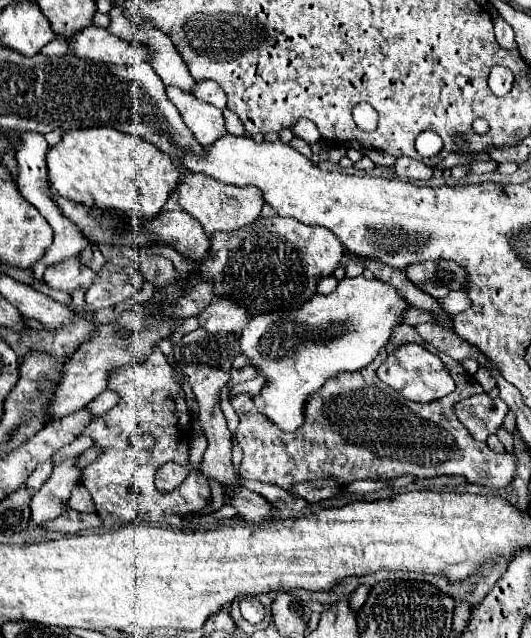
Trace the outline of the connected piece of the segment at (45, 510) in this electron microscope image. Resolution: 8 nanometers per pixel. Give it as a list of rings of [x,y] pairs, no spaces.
[[[79,457],[65,459],[61,463],[53,465],[51,477],[43,483],[43,487],[33,495],[31,499],[31,519],[33,523],[43,523],[57,513],[61,513],[61,505],[67,505],[71,489],[79,483],[81,469],[79,469]]]

